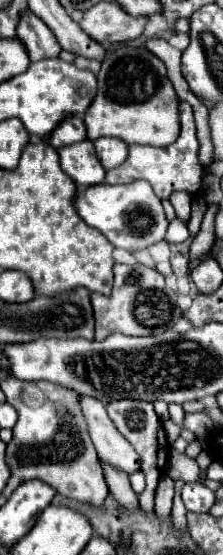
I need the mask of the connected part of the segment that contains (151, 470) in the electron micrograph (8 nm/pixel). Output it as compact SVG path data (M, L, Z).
M121 399L121 401L111 401L107 405L107 413L111 417L111 421L115 423L115 427L119 429L119 433L135 447L135 451L141 455L143 465L141 471L147 477L147 487L145 491L139 495L139 503L141 509L145 509L147 513L153 511L153 497L155 497L155 489L161 477L161 471L167 467L167 457L169 457L169 441L165 437L165 431L161 427L161 421L153 409L153 403L149 401L133 401L133 399Z

